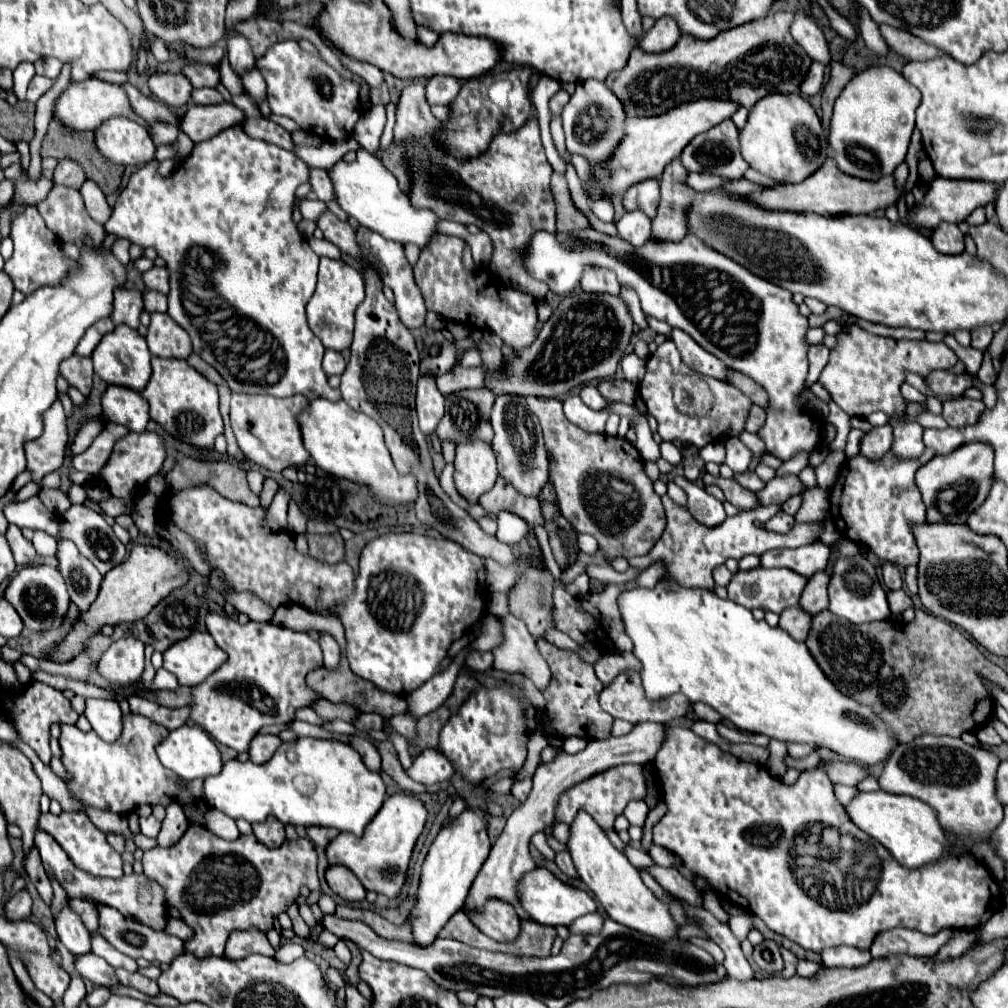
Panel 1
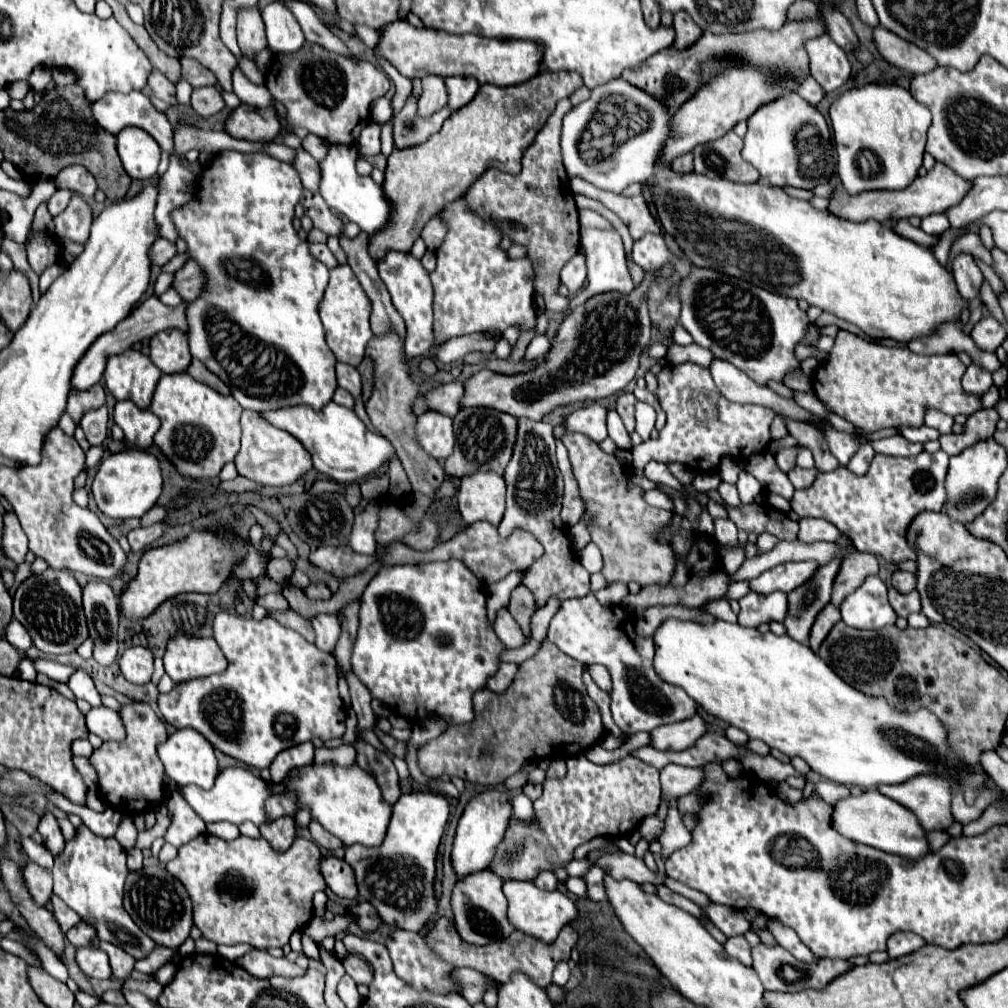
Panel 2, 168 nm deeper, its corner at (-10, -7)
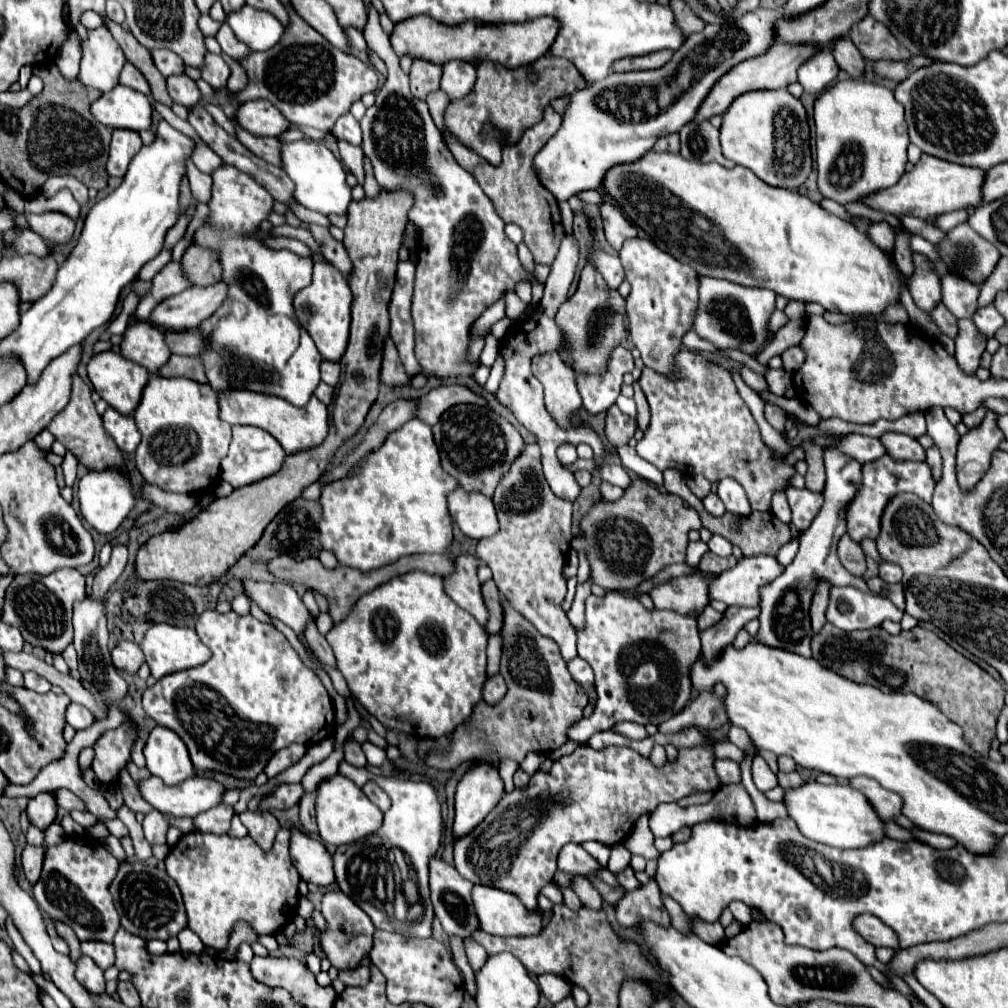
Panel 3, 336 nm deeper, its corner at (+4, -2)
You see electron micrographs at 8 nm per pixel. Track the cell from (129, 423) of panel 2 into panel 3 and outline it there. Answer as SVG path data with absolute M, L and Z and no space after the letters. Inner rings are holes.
M108 408L104 412L102 420L104 420L106 434L110 434L110 438L116 442L116 446L122 452L132 454L136 450L136 446L140 444L140 432L136 428L134 418L132 416L122 416L114 408Z

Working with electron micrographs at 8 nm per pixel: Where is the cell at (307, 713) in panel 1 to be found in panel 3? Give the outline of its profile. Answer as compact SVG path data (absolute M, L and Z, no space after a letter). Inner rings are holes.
M366 742L366 744L362 744L362 750L364 750L364 754L372 766L382 766L382 762L386 760L386 752L378 746L372 746Z

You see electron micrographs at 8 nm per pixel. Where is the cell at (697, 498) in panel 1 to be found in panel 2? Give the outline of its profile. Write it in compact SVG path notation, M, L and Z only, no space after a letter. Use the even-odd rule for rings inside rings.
M714 519L714 539L718 543L736 543L738 541L738 529L730 519Z

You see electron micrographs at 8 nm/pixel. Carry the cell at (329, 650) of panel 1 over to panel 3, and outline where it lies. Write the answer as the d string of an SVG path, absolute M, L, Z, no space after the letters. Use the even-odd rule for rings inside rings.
M242 580L244 596L258 604L268 616L282 620L296 634L302 634L308 620L312 620L296 590L286 582L254 582Z

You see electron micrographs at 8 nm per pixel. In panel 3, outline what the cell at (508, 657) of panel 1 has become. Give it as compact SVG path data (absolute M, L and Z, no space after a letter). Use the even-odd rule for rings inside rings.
M462 554L456 558L456 568L452 574L442 576L446 594L464 610L468 610L482 626L488 622L488 610L484 606L478 582L478 560L472 554Z

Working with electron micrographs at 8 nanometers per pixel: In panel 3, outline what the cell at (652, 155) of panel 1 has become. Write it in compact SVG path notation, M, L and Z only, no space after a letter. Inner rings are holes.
M776 42L772 48L768 48L768 52L764 52L762 56L754 56L748 58L744 62L740 62L738 66L734 66L728 74L724 74L716 86L710 90L710 94L706 96L706 100L702 102L698 114L696 114L696 122L708 120L714 114L724 114L726 108L734 102L736 96L750 92L750 90L776 90L776 88L788 88L788 84L796 82L796 70L808 60L812 58L812 54L816 54L816 50L820 50L820 46L816 44L788 44L788 42Z

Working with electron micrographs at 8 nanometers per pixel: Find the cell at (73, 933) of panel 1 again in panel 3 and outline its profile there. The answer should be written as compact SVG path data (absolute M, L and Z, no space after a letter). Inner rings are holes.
M82 956L76 962L76 978L80 980L80 984L92 992L92 994L104 994L106 992L106 980L102 970L92 962L92 958Z

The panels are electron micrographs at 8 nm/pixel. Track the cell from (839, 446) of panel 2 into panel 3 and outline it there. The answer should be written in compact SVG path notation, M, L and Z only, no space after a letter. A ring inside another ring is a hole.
M846 434L846 438L842 442L832 444L832 446L842 450L844 454L856 458L862 464L882 458L886 454L886 448L880 442L880 438L870 438L870 436L862 436L862 434Z

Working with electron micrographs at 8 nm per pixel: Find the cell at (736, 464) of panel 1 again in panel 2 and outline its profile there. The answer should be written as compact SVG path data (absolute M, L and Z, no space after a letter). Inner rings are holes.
M746 471L740 473L740 479L738 479L736 485L738 485L738 493L740 493L742 503L752 503L754 497L764 491L762 485L760 485L760 481L756 477L752 477L750 473L746 473Z

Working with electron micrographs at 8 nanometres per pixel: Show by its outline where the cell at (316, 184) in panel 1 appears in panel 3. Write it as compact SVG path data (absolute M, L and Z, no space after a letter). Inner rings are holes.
M234 120L234 130L236 130L236 138L240 140L240 144L244 144L252 154L260 156L268 164L280 166L280 142L276 138L260 138L260 136L254 136L248 130L240 128L236 120Z

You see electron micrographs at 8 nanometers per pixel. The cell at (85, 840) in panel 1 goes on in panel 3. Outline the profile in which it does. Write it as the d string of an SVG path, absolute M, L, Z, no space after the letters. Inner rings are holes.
M92 836L68 838L68 842L48 846L42 876L34 884L34 900L50 918L72 926L80 940L112 942L120 922L108 886L118 866L118 860Z

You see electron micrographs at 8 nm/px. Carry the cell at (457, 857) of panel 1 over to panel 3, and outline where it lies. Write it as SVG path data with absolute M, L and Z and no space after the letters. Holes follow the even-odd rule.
M478 762L458 782L454 836L460 838L478 826L504 794L504 782L496 764Z

